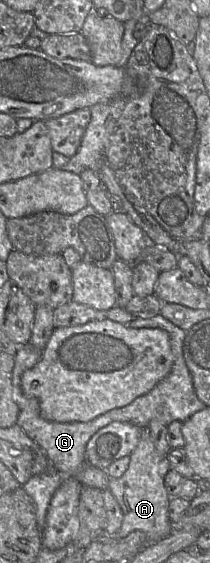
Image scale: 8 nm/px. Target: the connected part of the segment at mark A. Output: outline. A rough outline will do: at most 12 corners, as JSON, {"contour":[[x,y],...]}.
{"contour":[[147,428],[108,489],[123,512],[115,535],[173,531],[165,488],[168,456]]}

